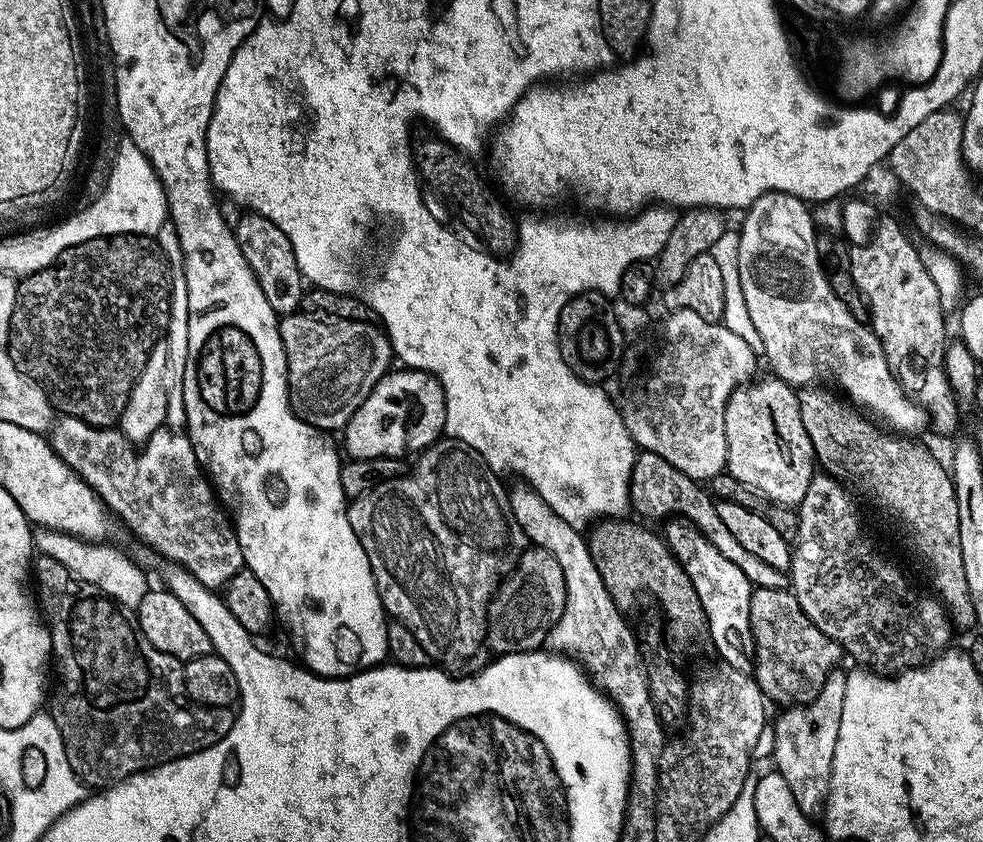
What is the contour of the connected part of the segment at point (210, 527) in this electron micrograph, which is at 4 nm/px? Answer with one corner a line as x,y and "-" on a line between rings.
61,415
50,429
53,450
92,487
104,507
141,540
149,544
160,556
173,565
185,568
206,588
220,590
244,568
242,546
229,513
222,507
213,485
200,467
194,446
183,431
167,426
159,428
137,451
115,427
95,428
73,416

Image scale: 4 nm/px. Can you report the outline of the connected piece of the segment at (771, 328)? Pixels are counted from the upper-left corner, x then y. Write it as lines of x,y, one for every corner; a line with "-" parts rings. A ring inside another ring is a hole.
768,192
753,202
743,216
744,225
738,228
738,278
742,298
746,298
746,310
750,310
750,322
754,322
754,328
762,338
763,359
765,356
772,367
771,375
793,386
835,386
857,409
873,417
881,416
876,418
893,433
916,434
912,432
927,429
930,424
927,412
900,385
882,350
882,342
871,327
854,318
838,294
830,290
816,249
818,225
812,218
812,208
797,196

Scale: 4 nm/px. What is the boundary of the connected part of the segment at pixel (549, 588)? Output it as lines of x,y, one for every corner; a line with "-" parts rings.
535,546
525,547
516,567
503,579
488,605
488,629
483,644
500,648
496,656
508,652
530,652
539,649
548,639
548,632
558,622
566,606
566,578
558,558
550,550

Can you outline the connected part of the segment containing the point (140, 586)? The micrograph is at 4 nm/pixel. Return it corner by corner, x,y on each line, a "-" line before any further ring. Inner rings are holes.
39,529
33,535
35,549
41,554
57,558
71,573
82,581
98,584
107,596
118,601
125,608
135,609
150,591
145,574
120,550
106,542
82,541
65,532

